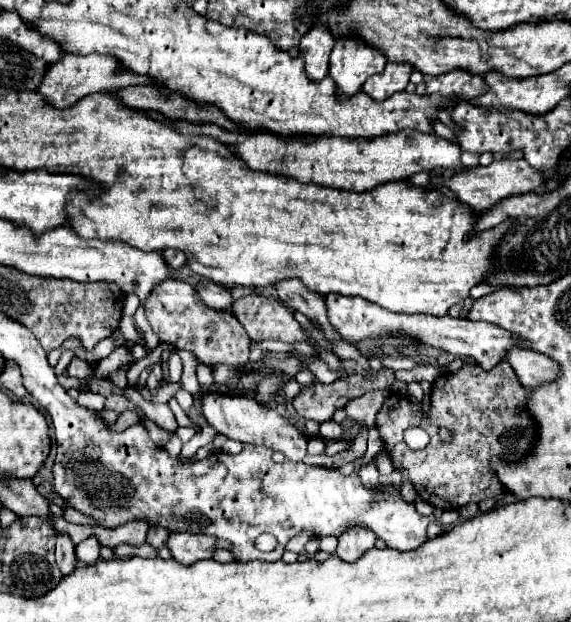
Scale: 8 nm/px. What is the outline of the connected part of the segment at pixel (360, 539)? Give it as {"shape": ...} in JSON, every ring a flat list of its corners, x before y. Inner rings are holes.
{"shape":[[355,526,351,530,347,530,345,534,341,534,339,538,339,546,337,546,337,556,345,562,355,562,359,560,367,550,371,550,375,546,375,534,371,534,371,530]]}

